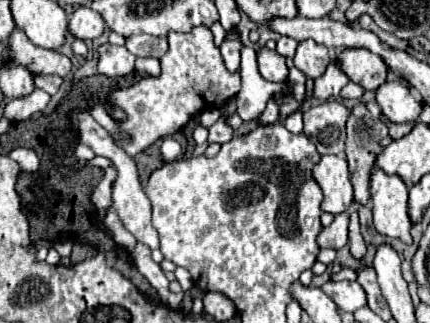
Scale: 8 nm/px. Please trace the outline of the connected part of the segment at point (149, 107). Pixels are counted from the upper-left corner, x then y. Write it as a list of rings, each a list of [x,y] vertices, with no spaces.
[[[193,28],[187,34],[171,32],[167,40],[169,52],[161,58],[159,78],[147,76],[129,88],[109,94],[109,102],[127,114],[127,120],[121,122],[121,128],[133,134],[133,142],[119,146],[125,148],[129,156],[143,152],[159,138],[177,134],[193,114],[209,108],[221,108],[229,96],[239,92],[239,74],[227,72],[221,52],[213,44],[213,34],[209,28]]]

